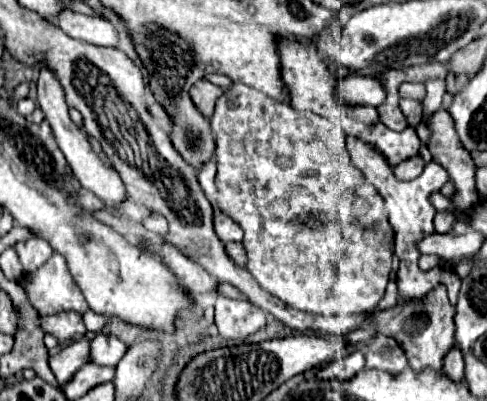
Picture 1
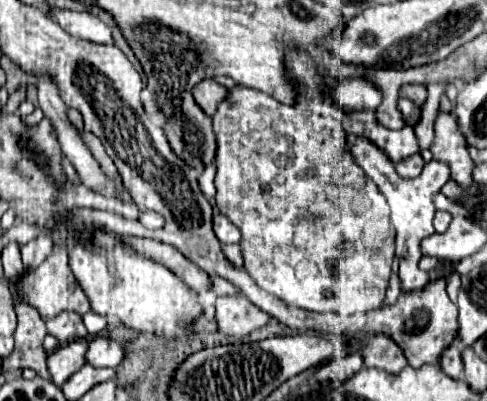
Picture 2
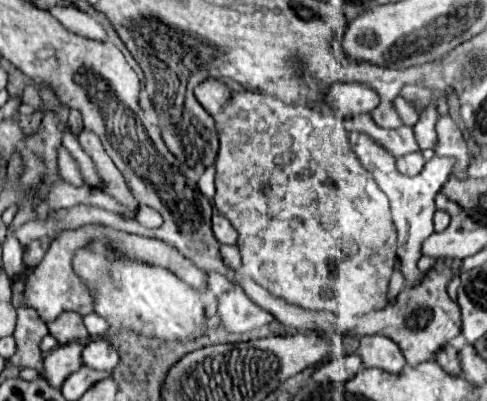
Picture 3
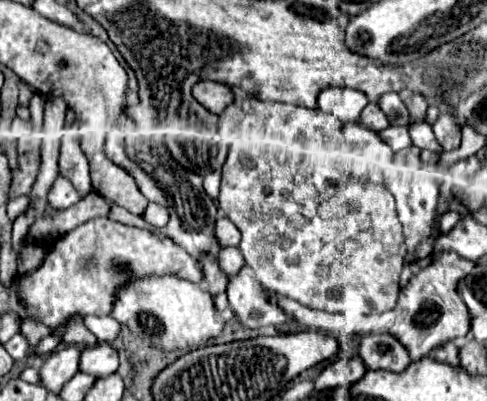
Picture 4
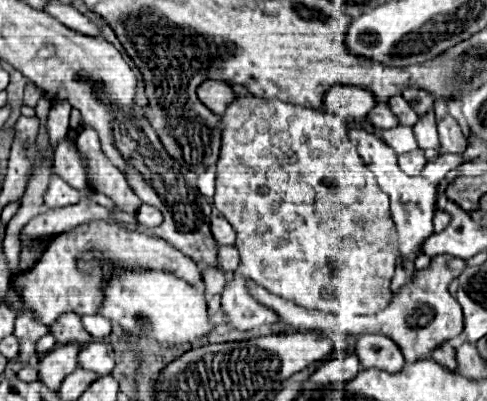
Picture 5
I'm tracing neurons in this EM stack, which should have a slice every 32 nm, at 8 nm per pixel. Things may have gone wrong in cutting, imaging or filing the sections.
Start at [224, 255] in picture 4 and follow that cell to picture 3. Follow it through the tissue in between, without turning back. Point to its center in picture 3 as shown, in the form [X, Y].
[230, 255]

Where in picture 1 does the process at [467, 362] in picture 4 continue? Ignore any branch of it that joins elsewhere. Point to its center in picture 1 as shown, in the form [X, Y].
[482, 381]

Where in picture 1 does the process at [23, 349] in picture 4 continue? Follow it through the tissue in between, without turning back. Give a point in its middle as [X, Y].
[4, 344]

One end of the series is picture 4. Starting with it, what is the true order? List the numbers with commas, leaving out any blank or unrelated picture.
4, 5, 3, 2, 1

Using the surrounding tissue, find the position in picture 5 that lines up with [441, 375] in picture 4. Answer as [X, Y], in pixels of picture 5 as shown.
[435, 374]

